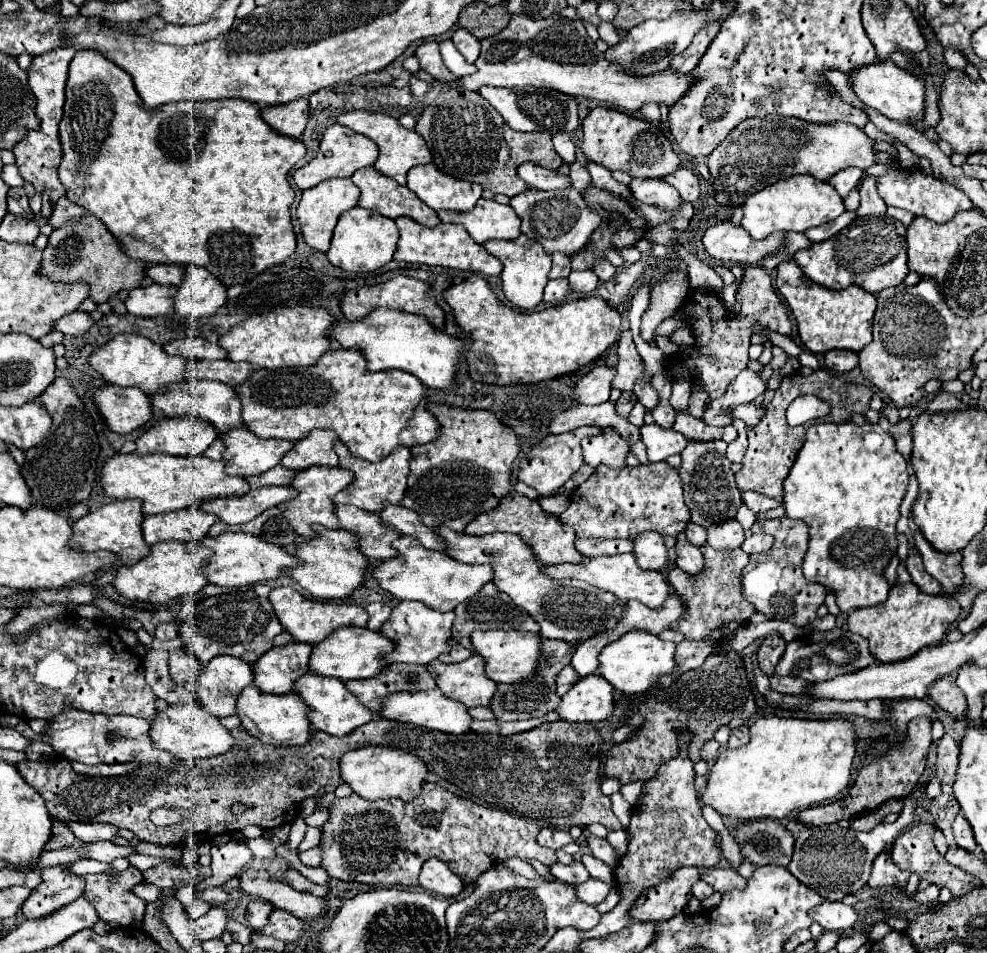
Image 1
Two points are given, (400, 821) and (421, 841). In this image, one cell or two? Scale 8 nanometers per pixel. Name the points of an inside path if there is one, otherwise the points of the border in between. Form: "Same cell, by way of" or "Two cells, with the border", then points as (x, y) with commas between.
Same cell, by way of (413, 827)

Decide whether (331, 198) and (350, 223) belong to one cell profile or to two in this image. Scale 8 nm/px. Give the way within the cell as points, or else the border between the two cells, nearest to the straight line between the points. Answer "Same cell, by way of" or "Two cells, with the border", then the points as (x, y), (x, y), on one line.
Two cells, with the border (326, 253), (329, 251), (331, 238), (341, 214), (348, 212), (351, 208), (358, 205)

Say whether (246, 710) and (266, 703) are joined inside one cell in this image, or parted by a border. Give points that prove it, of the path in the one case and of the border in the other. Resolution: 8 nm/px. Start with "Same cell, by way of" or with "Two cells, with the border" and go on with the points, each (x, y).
Same cell, by way of (259, 711)

